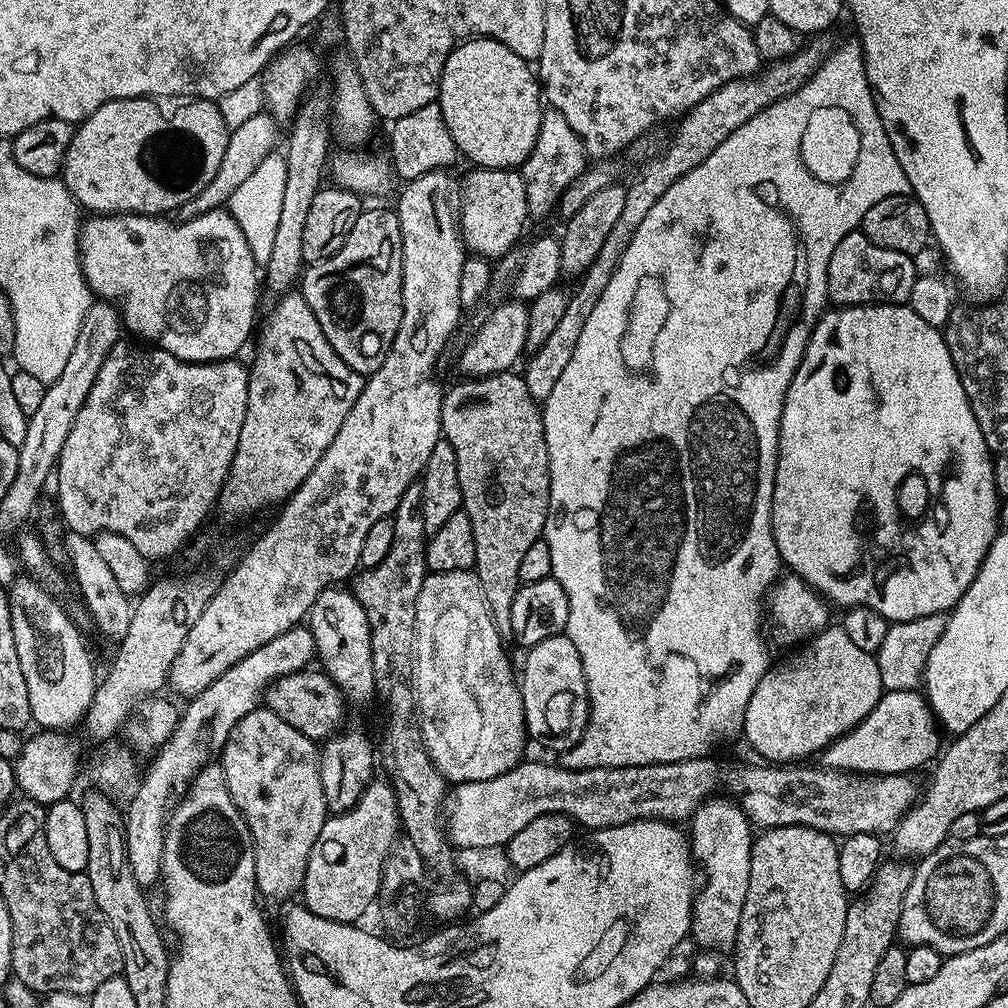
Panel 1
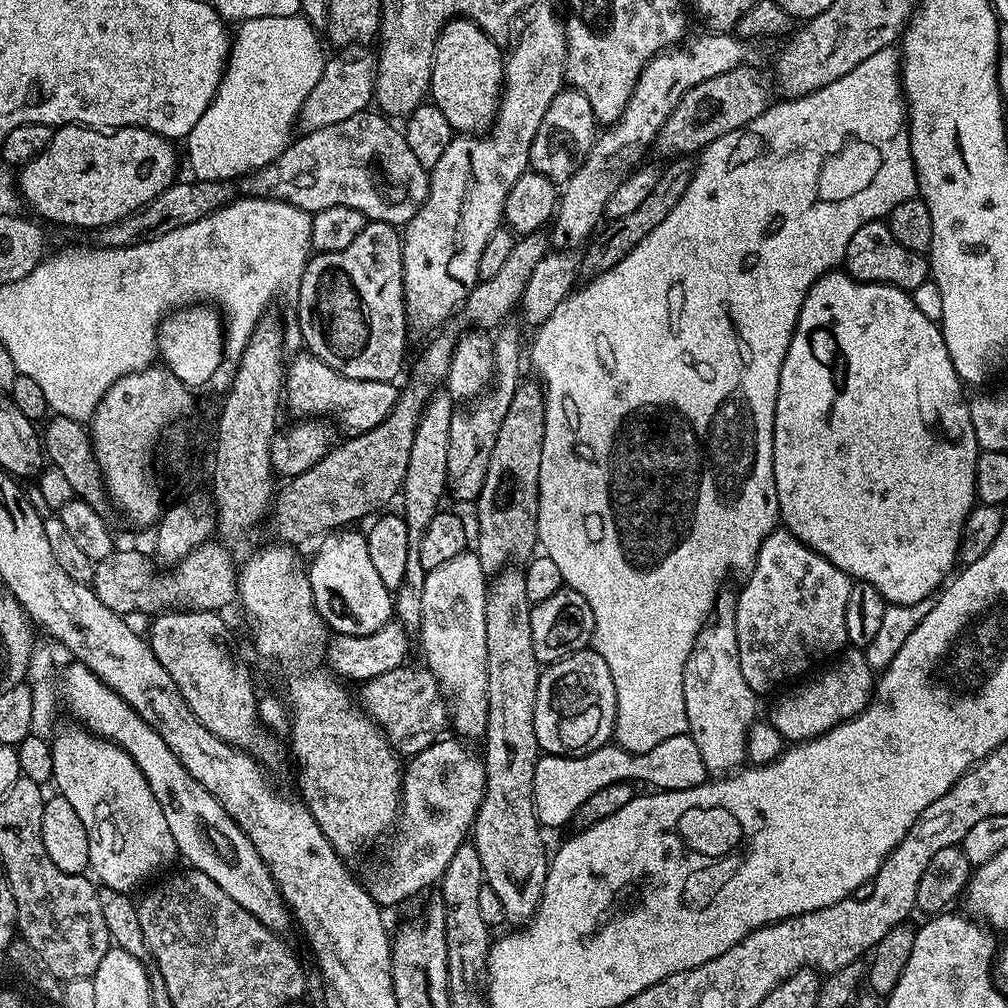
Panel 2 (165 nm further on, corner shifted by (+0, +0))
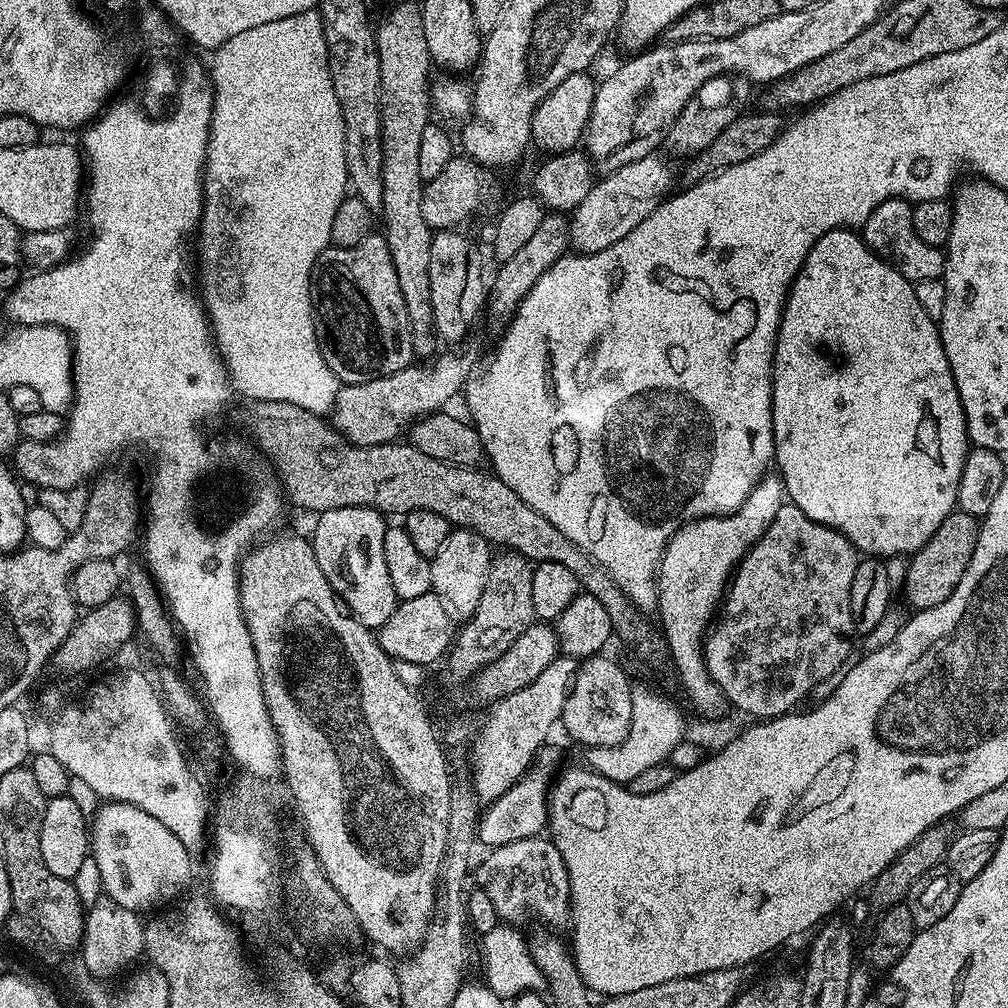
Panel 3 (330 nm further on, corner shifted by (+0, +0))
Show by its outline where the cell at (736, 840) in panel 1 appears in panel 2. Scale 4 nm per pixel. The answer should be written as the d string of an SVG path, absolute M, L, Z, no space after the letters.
M721 591L716 598L716 606L707 624L698 635L690 650L690 658L686 658L686 666L682 674L682 694L686 702L686 718L688 719L688 735L694 738L698 750L702 753L702 762L706 762L709 773L731 774L745 763L747 754L748 728L757 719L757 693L746 686L746 678L742 678L742 666L738 662L738 638L736 637L736 596Z

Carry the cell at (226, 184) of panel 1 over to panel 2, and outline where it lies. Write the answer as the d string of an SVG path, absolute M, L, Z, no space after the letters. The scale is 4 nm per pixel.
M355 44L352 48L341 49L332 55L325 59L322 78L312 87L300 107L298 125L300 124L301 133L314 132L320 127L333 125L334 122L343 122L351 115L365 111L373 103L377 53L371 47Z

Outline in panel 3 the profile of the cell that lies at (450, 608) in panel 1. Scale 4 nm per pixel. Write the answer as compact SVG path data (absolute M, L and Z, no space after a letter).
M468 528L449 531L446 542L442 542L442 550L438 550L438 554L431 557L432 591L443 602L446 614L452 617L453 621L466 622L474 614L478 598L482 598L482 590L486 586L486 574L493 559L494 552L488 541Z

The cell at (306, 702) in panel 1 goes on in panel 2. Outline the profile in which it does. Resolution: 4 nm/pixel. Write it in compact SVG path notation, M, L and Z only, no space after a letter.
M401 666L382 674L378 678L370 678L359 685L360 696L358 703L373 724L376 724L388 737L388 745L401 757L411 758L422 750L426 750L431 744L436 743L445 735L444 727L447 729L450 724L450 704L446 699L446 693L436 681L434 673L428 671L427 667L408 668Z

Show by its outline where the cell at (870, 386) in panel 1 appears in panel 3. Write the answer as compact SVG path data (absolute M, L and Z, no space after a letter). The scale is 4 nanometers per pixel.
M835 228L822 234L822 238L818 238L806 254L804 265L788 290L784 312L780 316L780 333L776 336L776 352L772 356L772 433L776 447L774 464L780 467L778 475L784 481L787 499L798 506L806 518L814 518L814 522L841 532L856 547L857 553L887 558L917 552L930 542L934 530L938 530L938 526L942 526L944 519L956 508L958 478L962 478L962 466L966 462L970 441L958 386L942 346L940 329L937 321L922 310L915 283L871 252L859 231Z

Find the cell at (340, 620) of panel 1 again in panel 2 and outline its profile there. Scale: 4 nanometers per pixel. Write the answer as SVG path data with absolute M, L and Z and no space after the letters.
M337 530L325 535L319 541L320 549L317 550L312 565L307 565L306 568L316 609L329 629L342 636L374 634L374 630L382 630L382 626L389 624L394 616L393 593L384 585L382 577L374 571L370 550L366 550L366 535L363 531L352 531L356 530Z

